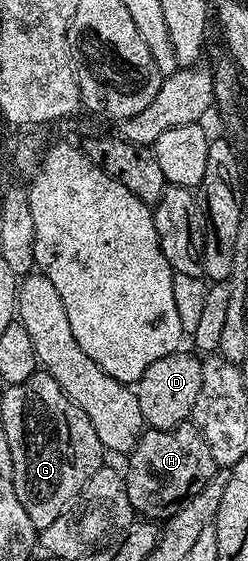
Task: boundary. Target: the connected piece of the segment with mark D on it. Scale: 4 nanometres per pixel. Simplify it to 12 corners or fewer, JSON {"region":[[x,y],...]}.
{"region":[[178,351],[155,359],[135,382],[150,429],[193,416],[202,358]]}

